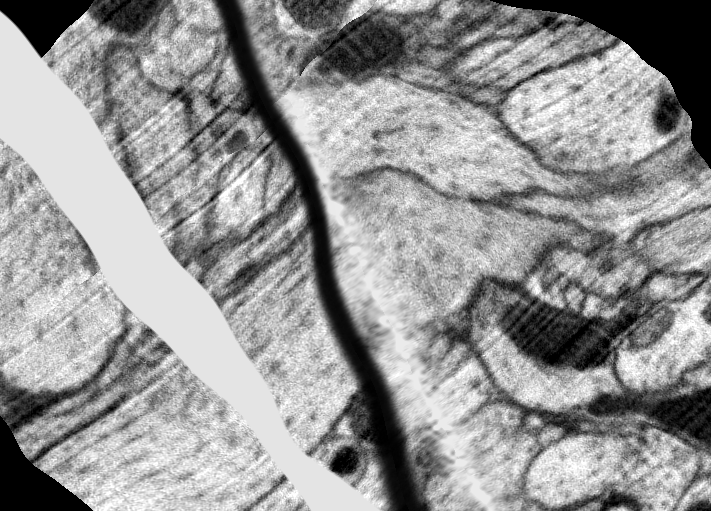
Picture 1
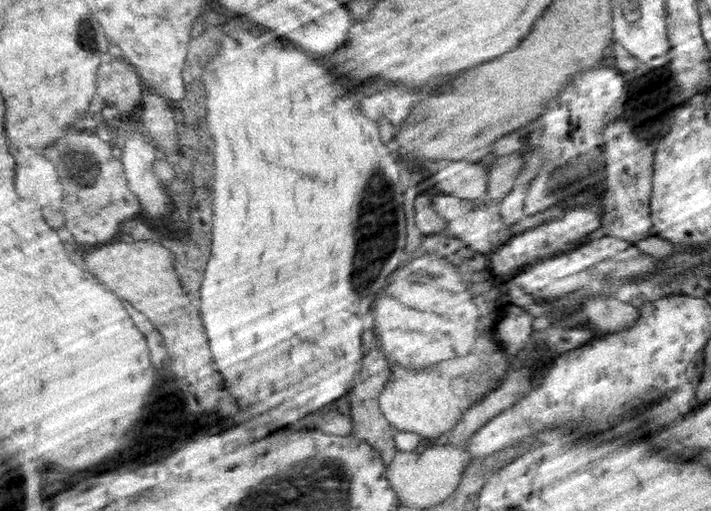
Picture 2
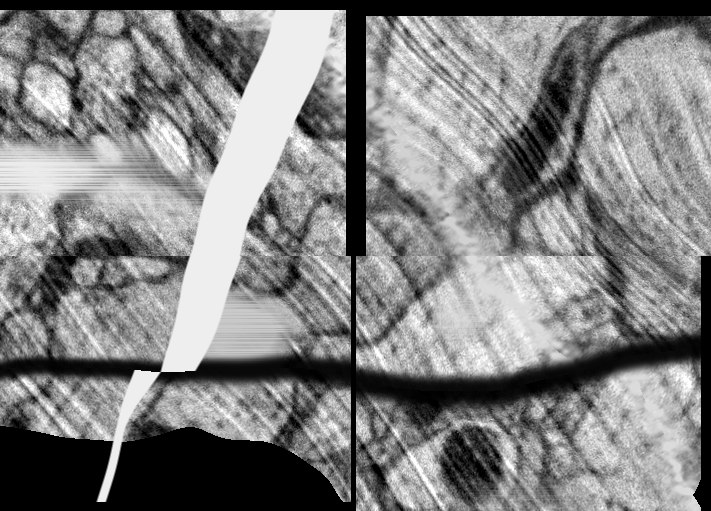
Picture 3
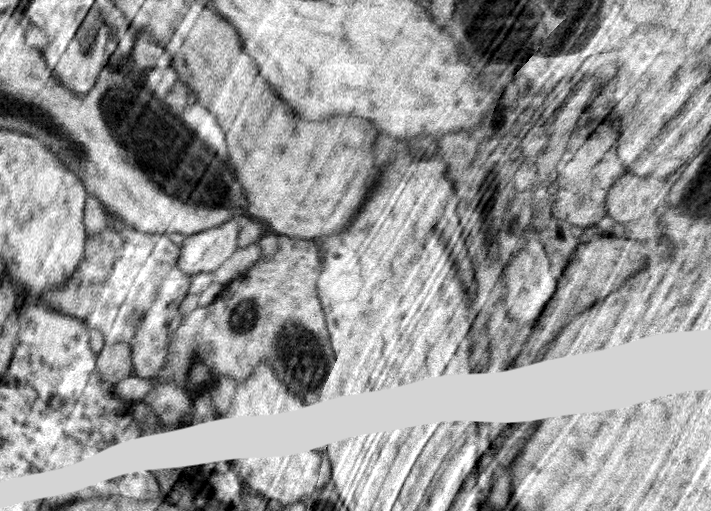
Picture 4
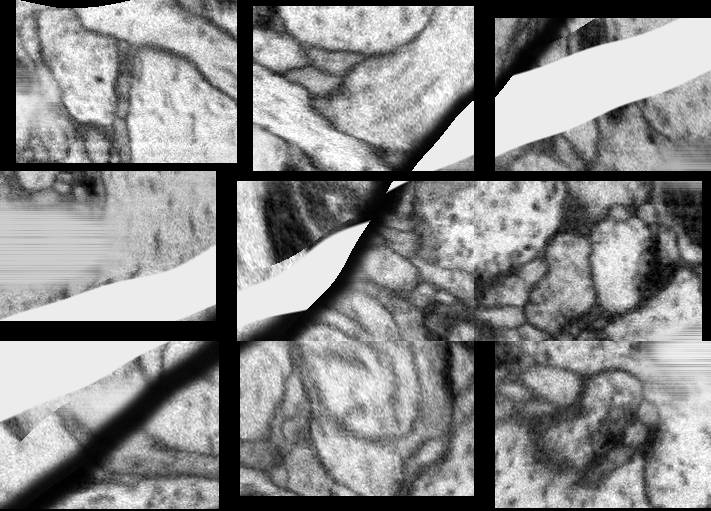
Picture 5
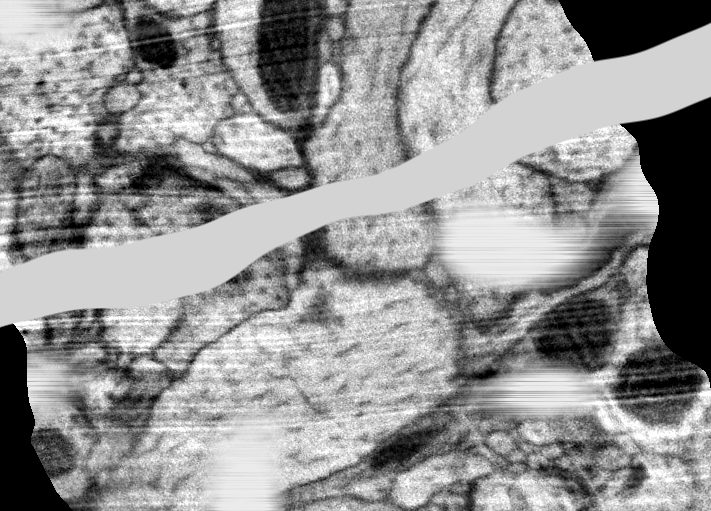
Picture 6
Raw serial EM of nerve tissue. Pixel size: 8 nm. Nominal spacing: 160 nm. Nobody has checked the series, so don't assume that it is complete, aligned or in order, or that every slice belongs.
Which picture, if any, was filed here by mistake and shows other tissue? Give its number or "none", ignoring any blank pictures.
none

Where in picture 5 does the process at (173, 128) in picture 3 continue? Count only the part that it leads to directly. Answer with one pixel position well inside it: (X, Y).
(387, 267)

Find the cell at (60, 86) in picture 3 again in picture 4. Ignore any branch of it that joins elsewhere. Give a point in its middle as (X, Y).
(15, 191)

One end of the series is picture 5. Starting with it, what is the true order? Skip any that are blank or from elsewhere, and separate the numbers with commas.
5, 2, 6, 4, 1, 3

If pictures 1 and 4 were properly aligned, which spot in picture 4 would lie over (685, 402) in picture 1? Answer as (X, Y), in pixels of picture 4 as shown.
(20, 97)

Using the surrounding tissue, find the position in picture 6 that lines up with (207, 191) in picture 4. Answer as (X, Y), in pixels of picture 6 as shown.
(291, 108)

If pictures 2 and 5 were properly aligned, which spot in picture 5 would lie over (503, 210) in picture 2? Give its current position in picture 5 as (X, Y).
(428, 277)

